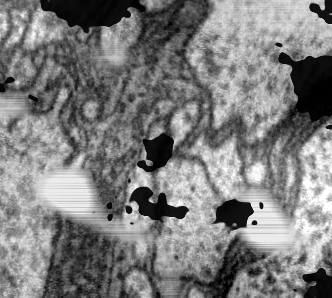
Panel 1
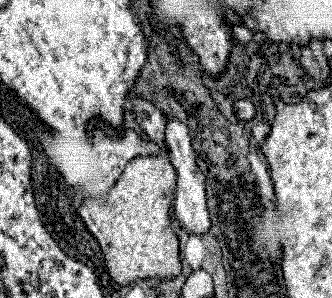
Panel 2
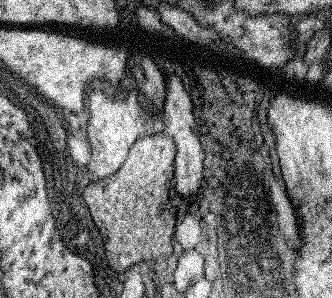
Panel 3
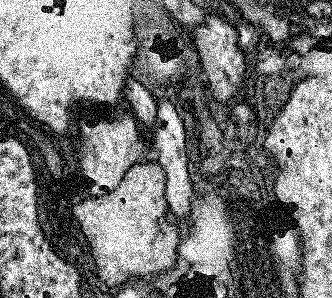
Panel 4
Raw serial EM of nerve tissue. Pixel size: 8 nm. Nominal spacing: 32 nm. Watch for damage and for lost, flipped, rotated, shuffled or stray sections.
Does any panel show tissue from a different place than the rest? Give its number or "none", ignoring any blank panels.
none

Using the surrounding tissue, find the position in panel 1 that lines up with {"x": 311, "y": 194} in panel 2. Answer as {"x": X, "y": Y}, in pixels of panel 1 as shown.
{"x": 20, "y": 198}

